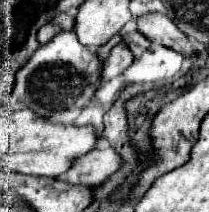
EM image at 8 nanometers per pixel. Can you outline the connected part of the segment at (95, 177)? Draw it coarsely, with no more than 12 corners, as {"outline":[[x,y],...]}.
{"outline":[[112,147],[82,157],[62,181],[100,185],[122,165]]}

